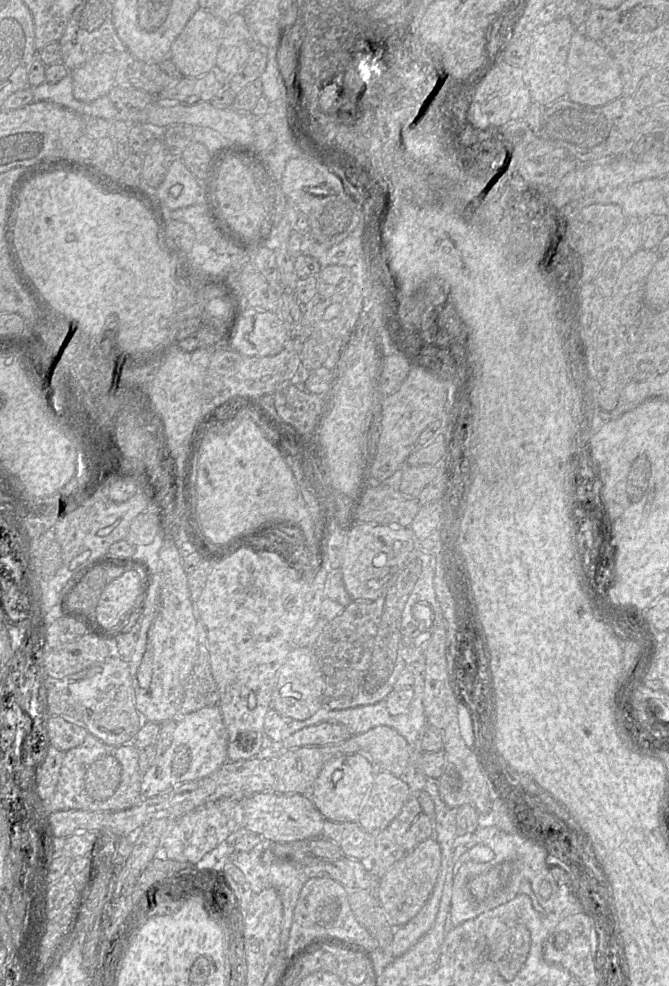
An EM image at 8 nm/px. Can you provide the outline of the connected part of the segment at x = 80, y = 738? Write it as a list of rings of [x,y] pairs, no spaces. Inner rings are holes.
[[[48,714],[47,733],[50,744],[66,752],[80,746],[84,742],[88,731],[81,724],[65,717]]]

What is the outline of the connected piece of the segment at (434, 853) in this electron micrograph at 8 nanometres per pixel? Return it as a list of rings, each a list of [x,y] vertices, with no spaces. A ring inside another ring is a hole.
[[[435,837],[418,844],[379,879],[376,897],[389,921],[400,927],[415,917],[431,896],[441,865],[441,849]]]

